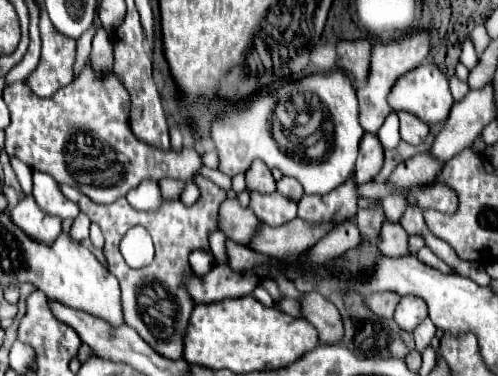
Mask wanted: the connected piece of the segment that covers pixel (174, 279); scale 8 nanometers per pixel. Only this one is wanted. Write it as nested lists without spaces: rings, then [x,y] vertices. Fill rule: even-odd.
[[[202,174],[194,176],[194,184],[200,190],[200,198],[192,206],[184,206],[180,200],[174,202],[164,202],[158,212],[136,212],[126,198],[120,198],[112,204],[96,204],[82,192],[74,190],[72,186],[62,186],[60,190],[68,200],[74,200],[92,222],[96,222],[106,238],[104,244],[104,256],[108,262],[108,270],[118,278],[120,288],[122,288],[122,308],[124,308],[124,320],[128,326],[132,326],[158,354],[166,358],[180,360],[182,358],[182,344],[186,338],[186,326],[190,322],[190,314],[196,306],[194,300],[190,300],[188,290],[186,290],[186,280],[192,276],[192,266],[188,262],[188,256],[194,250],[210,250],[208,238],[210,232],[218,230],[218,208],[226,198],[226,192],[220,190],[212,180],[204,178]],[[132,226],[144,226],[156,246],[156,256],[152,264],[144,268],[130,268],[120,250],[118,244],[122,236],[128,232]]]

